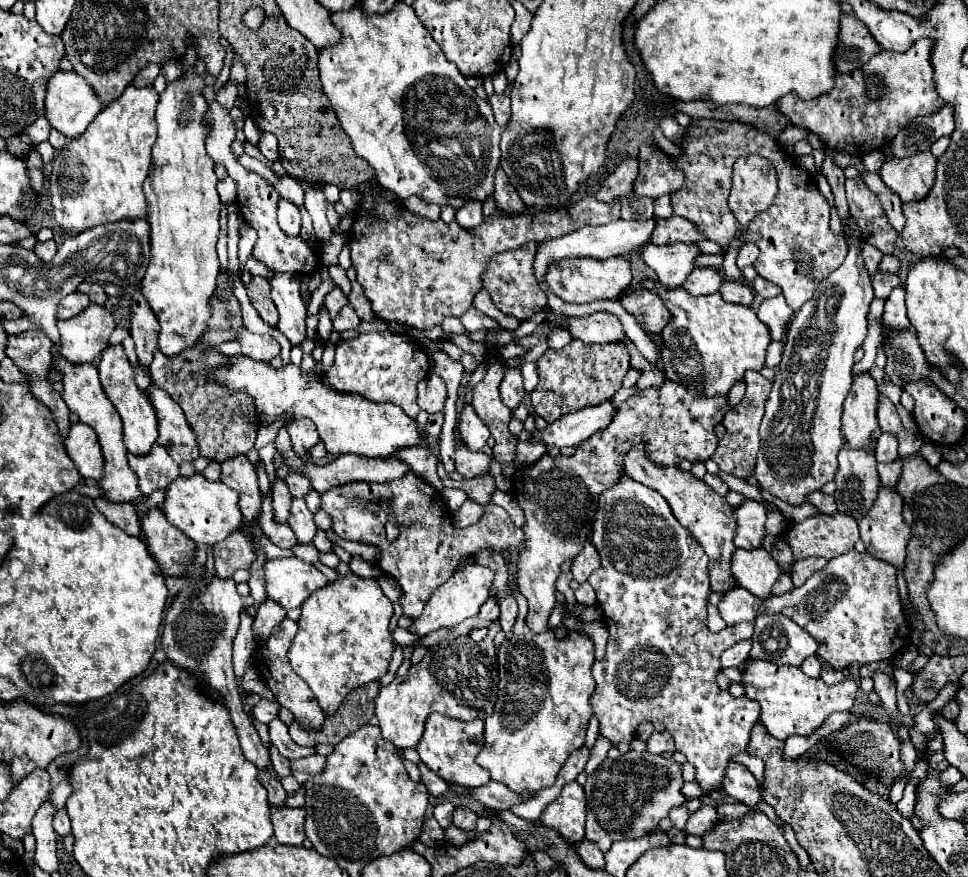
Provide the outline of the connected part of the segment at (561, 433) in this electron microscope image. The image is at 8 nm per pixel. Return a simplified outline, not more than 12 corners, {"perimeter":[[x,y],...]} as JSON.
{"perimeter":[[610,401],[564,415],[520,441],[572,447],[608,427]]}

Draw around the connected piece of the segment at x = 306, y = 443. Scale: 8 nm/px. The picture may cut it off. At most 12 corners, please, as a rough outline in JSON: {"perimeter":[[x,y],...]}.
{"perimeter":[[308,419],[288,425],[292,447],[302,455],[318,443]]}

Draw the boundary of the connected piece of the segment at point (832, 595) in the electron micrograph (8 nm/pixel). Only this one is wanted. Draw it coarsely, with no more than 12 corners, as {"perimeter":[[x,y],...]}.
{"perimeter":[[852,549],[766,601],[740,587],[726,625],[780,611],[842,671],[910,645],[896,569]]}

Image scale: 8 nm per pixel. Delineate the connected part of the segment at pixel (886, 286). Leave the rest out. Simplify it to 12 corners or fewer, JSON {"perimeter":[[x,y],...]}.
{"perimeter":[[876,273],[874,295],[886,299],[890,289],[900,285],[894,273]]}

